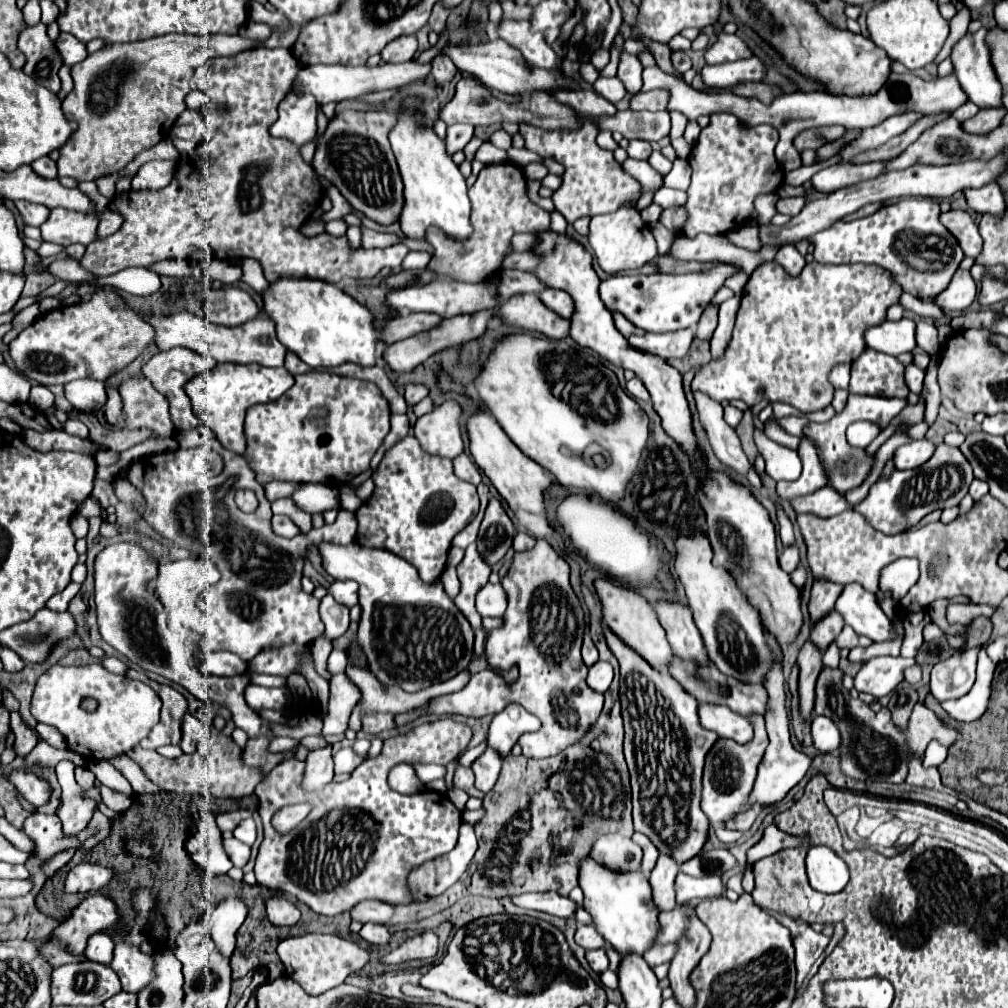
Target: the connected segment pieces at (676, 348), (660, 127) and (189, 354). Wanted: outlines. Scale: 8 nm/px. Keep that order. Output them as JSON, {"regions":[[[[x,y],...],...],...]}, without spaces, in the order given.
{"regions":[[[[682,329],[682,331],[672,331],[672,333],[646,333],[642,337],[632,335],[628,343],[634,349],[646,351],[660,355],[664,359],[674,359],[674,357],[684,357],[694,341],[694,329]]],[[[632,109],[618,111],[612,117],[598,119],[600,131],[620,131],[626,139],[644,139],[660,141],[670,133],[670,115],[668,111],[646,111],[638,113]]],[[[174,347],[170,351],[160,351],[156,353],[144,367],[142,373],[152,381],[152,385],[166,395],[166,399],[170,401],[170,417],[174,421],[174,427],[177,430],[190,430],[199,425],[199,419],[194,415],[190,399],[184,391],[186,381],[190,381],[192,377],[196,377],[198,373],[206,373],[208,369],[212,369],[216,363],[208,357],[202,357],[200,353],[194,353],[192,349],[182,349],[182,347]]]]}

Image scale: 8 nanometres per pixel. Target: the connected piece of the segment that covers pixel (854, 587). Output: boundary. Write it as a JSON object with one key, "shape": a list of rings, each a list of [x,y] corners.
{"shape":[[[858,583],[846,585],[834,607],[842,613],[846,625],[872,641],[892,641],[898,637],[892,621],[876,603],[876,595]]]}

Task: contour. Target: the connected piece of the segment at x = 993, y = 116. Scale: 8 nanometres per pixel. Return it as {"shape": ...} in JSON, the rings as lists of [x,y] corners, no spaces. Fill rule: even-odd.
{"shape":[[[980,109],[976,117],[968,119],[962,123],[962,129],[966,133],[976,133],[976,135],[986,135],[994,131],[994,127],[1000,125],[1006,109]]]}

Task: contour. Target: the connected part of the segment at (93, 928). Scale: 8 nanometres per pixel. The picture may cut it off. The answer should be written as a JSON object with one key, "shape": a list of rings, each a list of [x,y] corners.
{"shape":[[[102,895],[86,897],[72,913],[68,921],[54,929],[54,935],[66,941],[66,947],[76,955],[84,953],[86,939],[94,933],[100,933],[106,927],[118,923],[116,905]]]}

